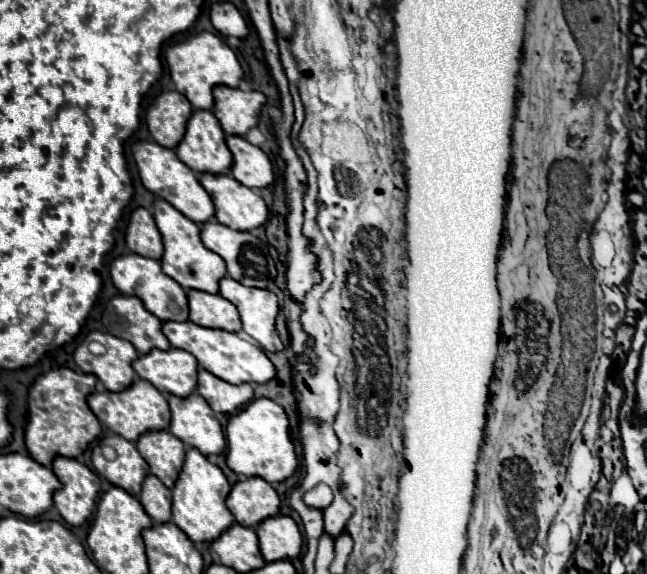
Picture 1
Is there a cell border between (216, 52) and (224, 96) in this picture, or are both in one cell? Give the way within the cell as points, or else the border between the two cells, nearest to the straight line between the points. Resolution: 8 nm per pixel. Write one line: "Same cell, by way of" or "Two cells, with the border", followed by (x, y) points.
Two cells, with the border (212, 109), (214, 104), (212, 91), (216, 85), (230, 86), (231, 88), (241, 86)

